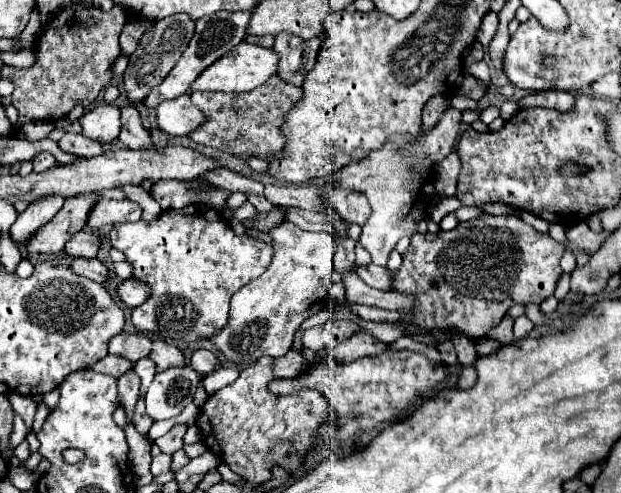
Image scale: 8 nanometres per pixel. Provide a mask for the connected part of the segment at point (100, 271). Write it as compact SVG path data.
M69 259L69 267L81 275L85 275L91 281L97 283L107 283L109 281L109 269L99 261L99 259Z

